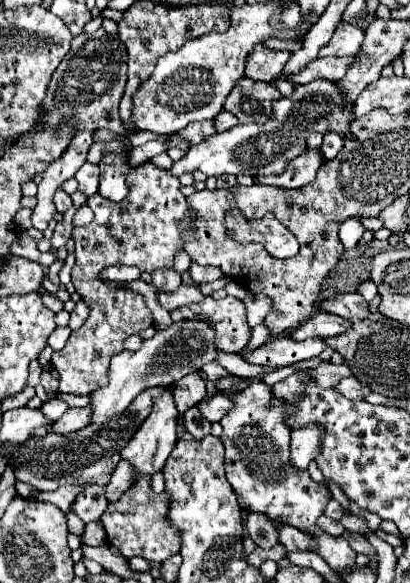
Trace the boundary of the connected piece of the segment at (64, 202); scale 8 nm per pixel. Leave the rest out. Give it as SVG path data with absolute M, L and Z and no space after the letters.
M61 187L57 189L57 193L55 193L53 201L55 201L55 207L57 207L57 211L59 211L59 213L65 213L65 211L67 211L67 209L71 209L71 205L73 205L73 203L71 203L71 197L69 197Z

